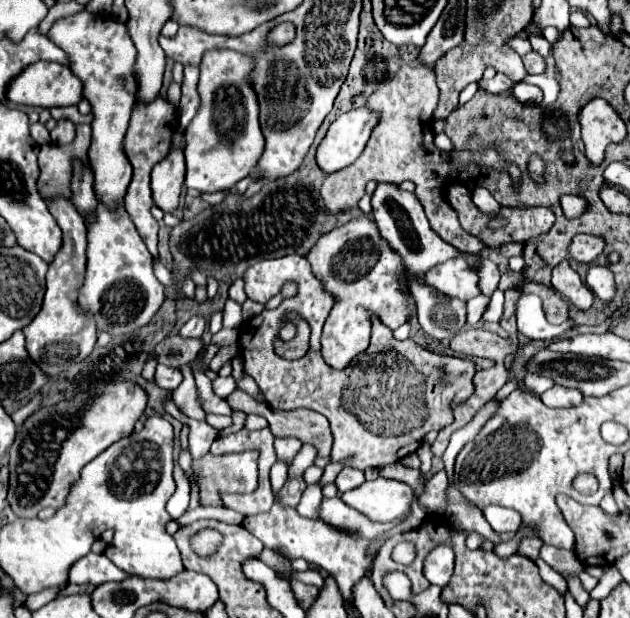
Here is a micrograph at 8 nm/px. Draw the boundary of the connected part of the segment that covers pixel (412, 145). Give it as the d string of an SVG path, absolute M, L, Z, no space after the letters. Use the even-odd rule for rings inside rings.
M418 60L412 64L404 64L400 72L394 74L392 80L380 84L376 92L368 98L366 106L374 106L374 110L380 114L378 124L374 126L374 132L360 154L360 158L344 168L344 172L336 172L332 176L326 176L320 196L324 202L324 208L328 214L342 214L350 208L358 208L360 198L366 194L366 184L370 180L376 182L386 182L386 184L400 184L404 180L412 180L416 188L416 196L424 202L424 210L428 216L428 222L432 230L446 240L448 244L466 250L466 252L480 252L484 244L462 230L458 224L458 214L456 210L444 200L442 190L450 182L450 172L456 170L458 166L464 166L466 162L472 160L470 152L460 152L460 154L450 154L438 150L432 140L434 140L434 130L432 126L432 112L436 110L436 76L434 68L420 64ZM454 156L454 160L452 160Z

